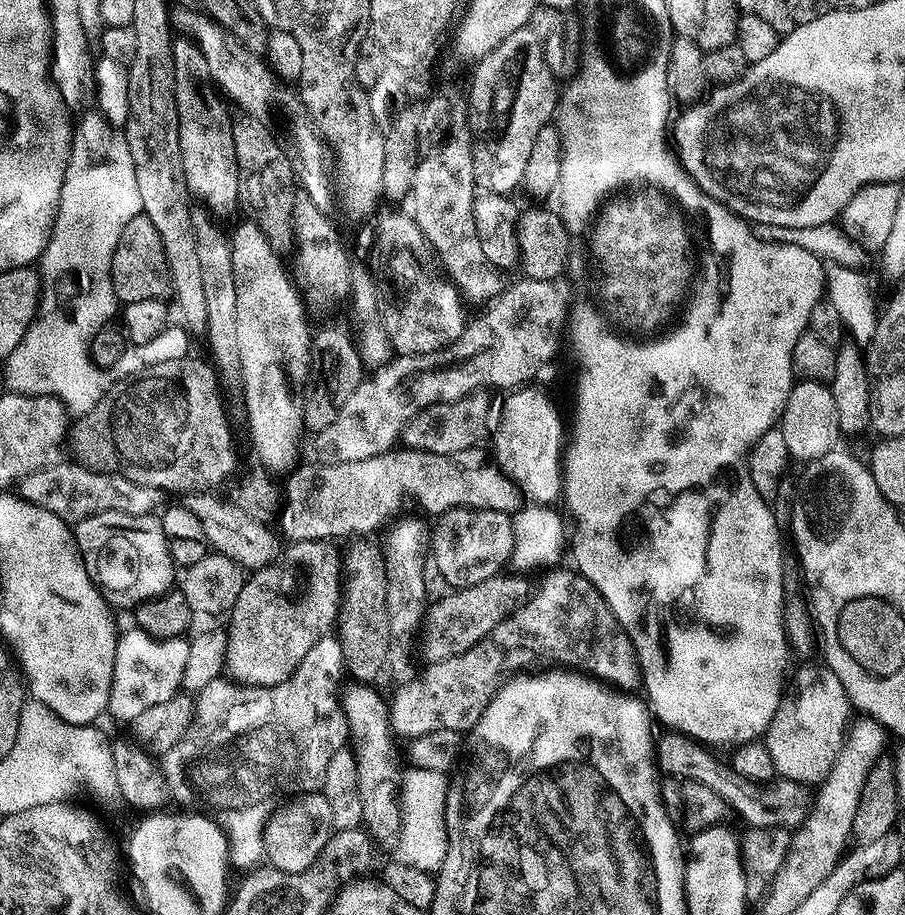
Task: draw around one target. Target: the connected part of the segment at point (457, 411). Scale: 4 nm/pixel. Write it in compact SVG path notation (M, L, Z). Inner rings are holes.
M481 390L461 400L441 400L429 408L421 408L409 419L402 433L402 444L406 448L421 448L423 452L454 454L467 448L483 445L488 436L488 423L492 420L492 400L487 391Z

